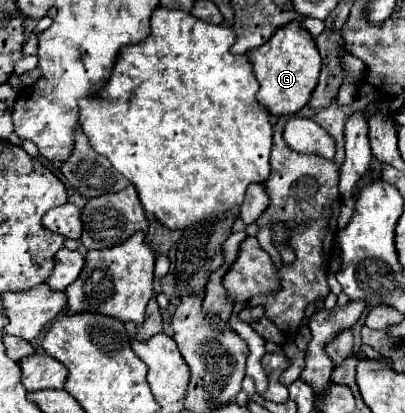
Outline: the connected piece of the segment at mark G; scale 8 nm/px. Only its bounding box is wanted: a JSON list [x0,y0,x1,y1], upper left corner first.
[247,22,321,116]

